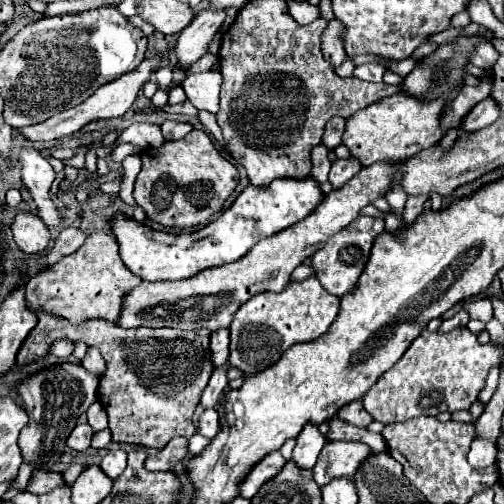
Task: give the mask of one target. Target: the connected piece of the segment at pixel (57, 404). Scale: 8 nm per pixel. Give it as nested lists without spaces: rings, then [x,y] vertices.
[[[75,363],[49,365],[19,383],[19,393],[29,415],[29,425],[21,431],[19,437],[23,461],[35,465],[35,469],[49,469],[61,463],[67,437],[77,425],[77,417],[83,415],[91,403],[97,401],[97,385],[99,379]]]

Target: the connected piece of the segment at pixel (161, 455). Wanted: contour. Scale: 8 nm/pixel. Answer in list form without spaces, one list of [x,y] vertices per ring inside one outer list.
[[[173,437],[167,443],[167,447],[161,451],[147,449],[149,457],[145,461],[145,469],[147,471],[169,471],[169,469],[173,469],[179,461],[185,459],[187,443],[189,443],[189,439],[185,439],[185,437]]]

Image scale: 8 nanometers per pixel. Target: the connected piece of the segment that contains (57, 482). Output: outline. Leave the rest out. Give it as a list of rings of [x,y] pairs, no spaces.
[[[41,471],[41,473],[33,475],[33,479],[29,481],[27,489],[33,491],[33,493],[37,493],[37,495],[43,495],[43,493],[51,493],[55,487],[61,487],[61,485],[65,485],[61,473]]]

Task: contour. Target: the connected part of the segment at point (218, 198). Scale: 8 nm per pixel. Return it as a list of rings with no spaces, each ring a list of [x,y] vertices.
[[[197,129],[179,141],[165,141],[157,149],[143,149],[141,161],[143,167],[137,175],[133,197],[151,221],[165,227],[185,229],[209,223],[239,183],[235,165],[219,153],[205,131]]]

